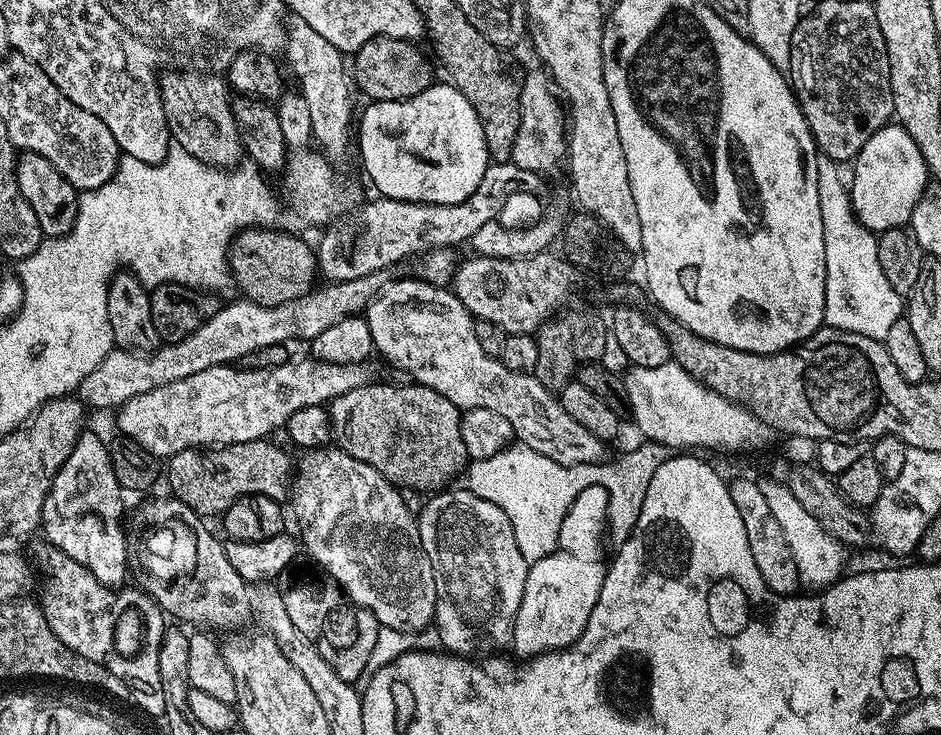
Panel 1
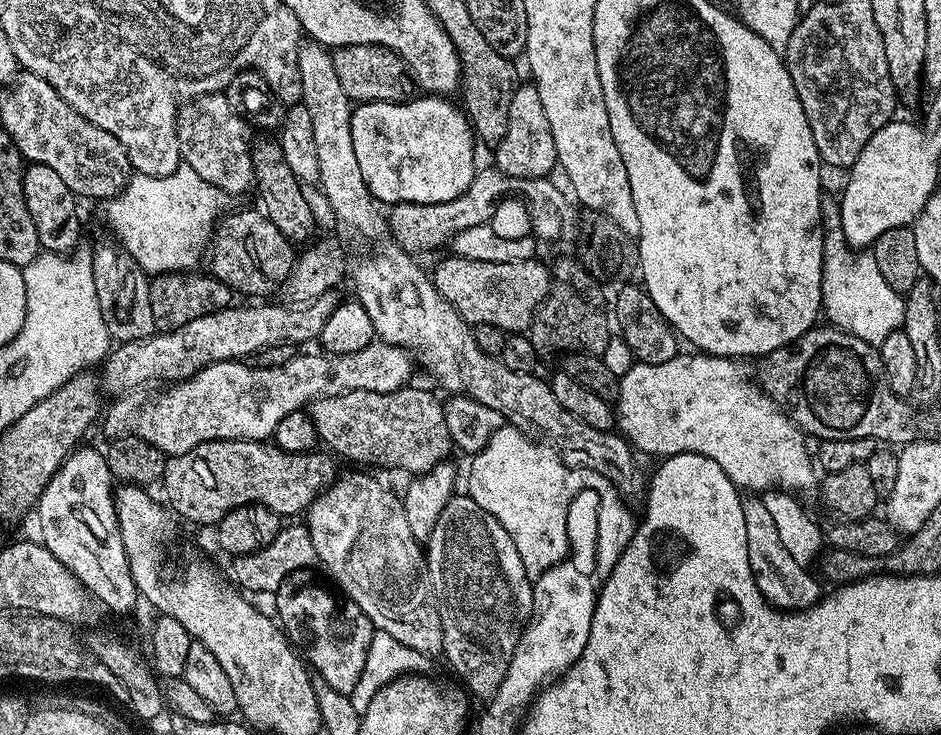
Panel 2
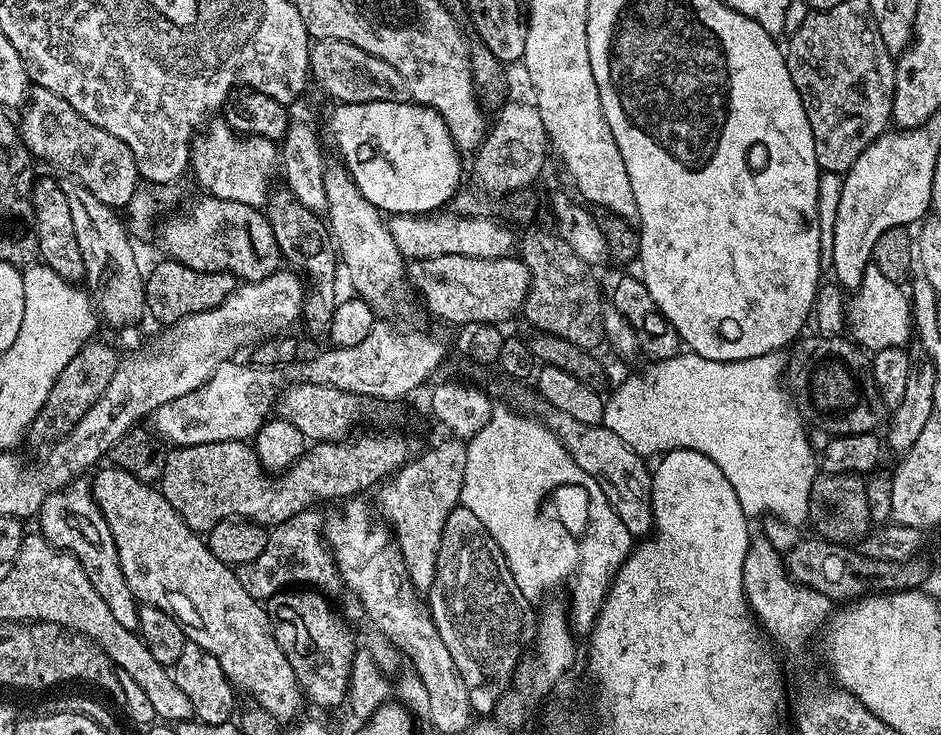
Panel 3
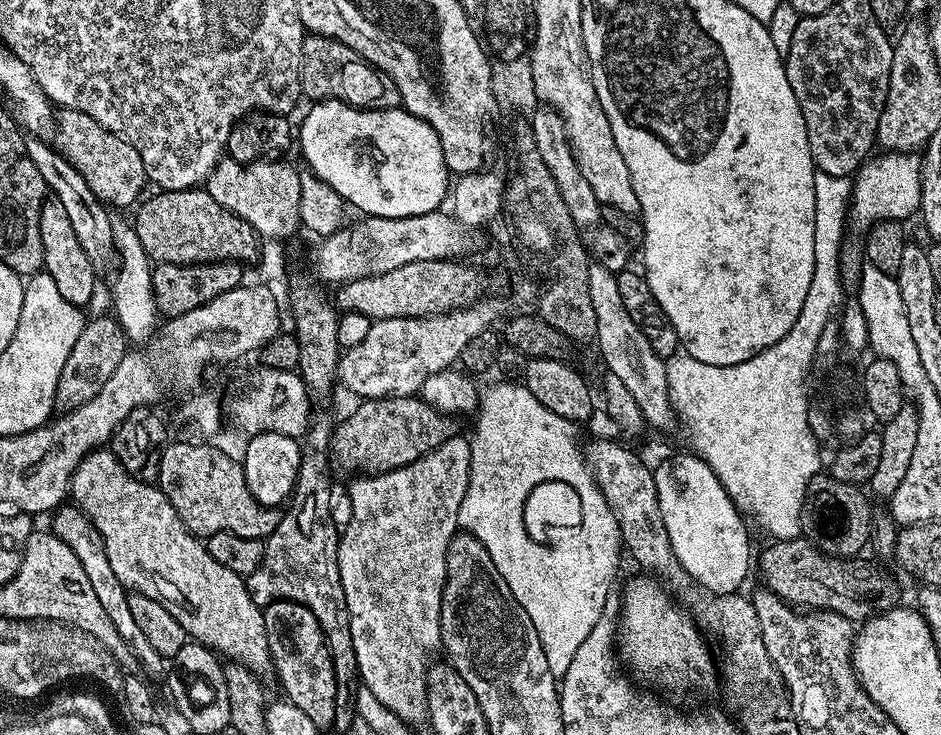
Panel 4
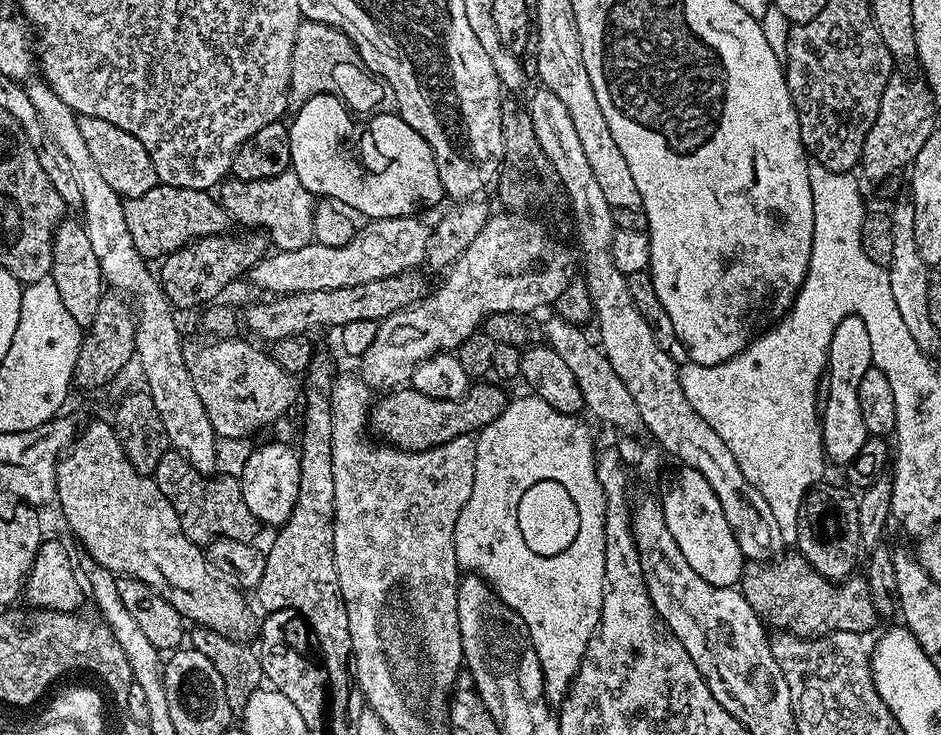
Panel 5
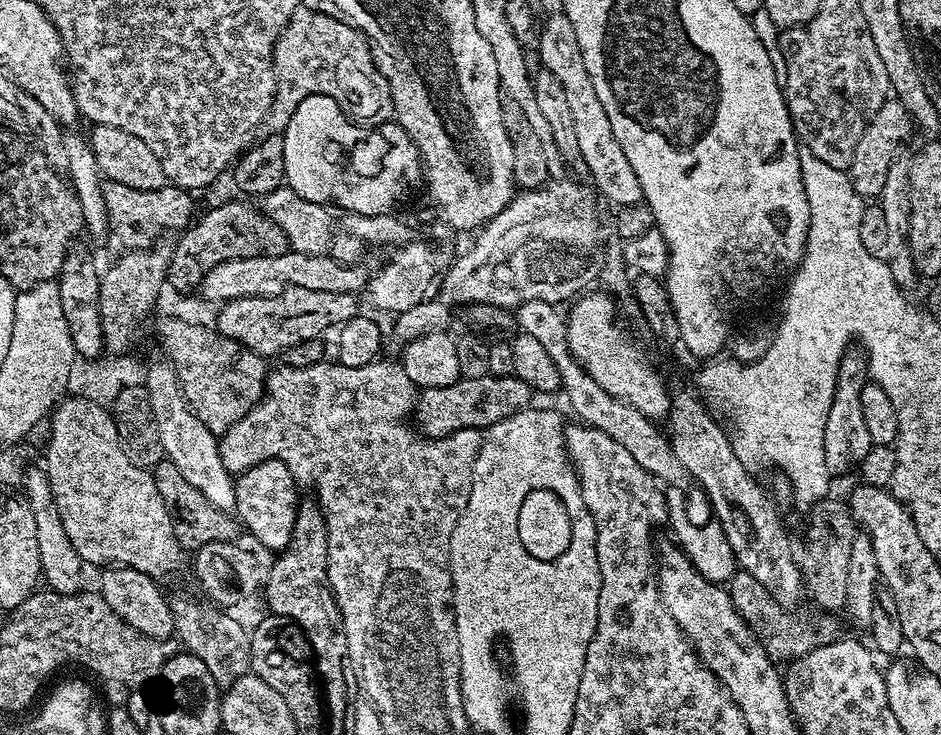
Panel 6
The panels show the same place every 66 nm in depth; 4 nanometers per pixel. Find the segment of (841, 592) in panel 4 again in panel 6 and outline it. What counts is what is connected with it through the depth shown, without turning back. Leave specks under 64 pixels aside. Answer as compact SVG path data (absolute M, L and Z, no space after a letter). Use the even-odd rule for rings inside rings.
M738 570L732 575L732 579L727 581L726 587L728 597L732 599L734 606L739 610L740 617L764 645L764 649L768 651L768 655L772 657L773 661L781 662L780 660L784 659L787 661L797 654L809 652L811 648L820 648L824 644L831 644L839 633L836 631L839 630L840 624L836 621L837 617L832 614L820 614L816 620L816 628L803 628L799 618L791 616L788 613L791 611L785 610L777 604L768 595L766 586L762 586L762 582L758 582L758 578L754 578L754 574Z

